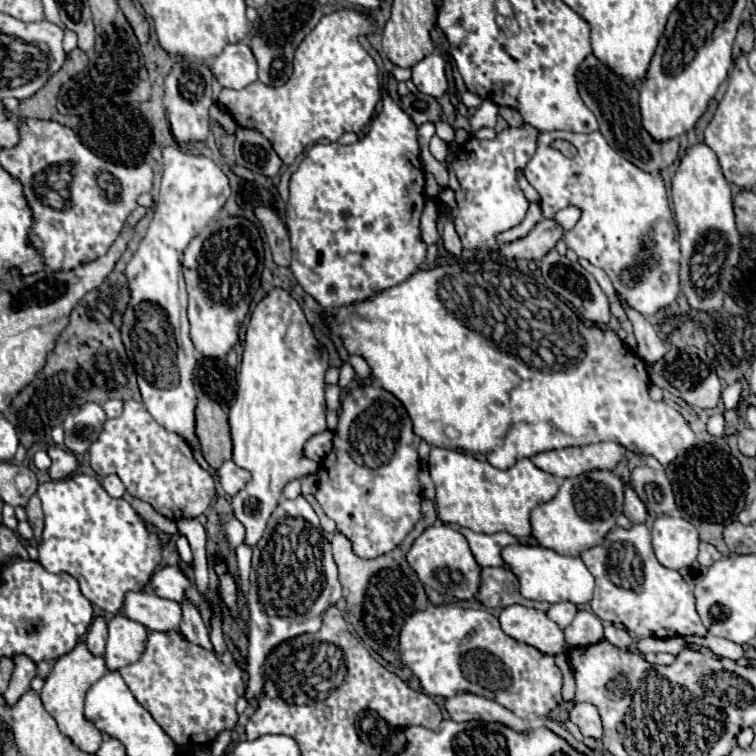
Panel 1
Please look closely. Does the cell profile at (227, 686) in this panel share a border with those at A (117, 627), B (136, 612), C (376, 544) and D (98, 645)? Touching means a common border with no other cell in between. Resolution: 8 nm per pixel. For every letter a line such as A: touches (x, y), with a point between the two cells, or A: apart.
A: touches (140, 656)
B: touches (163, 631)
C: apart
D: apart

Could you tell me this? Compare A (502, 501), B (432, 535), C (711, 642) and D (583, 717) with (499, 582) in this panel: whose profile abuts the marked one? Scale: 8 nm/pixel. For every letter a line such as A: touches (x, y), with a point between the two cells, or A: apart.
A: apart
B: touches (480, 582)
C: apart
D: apart

